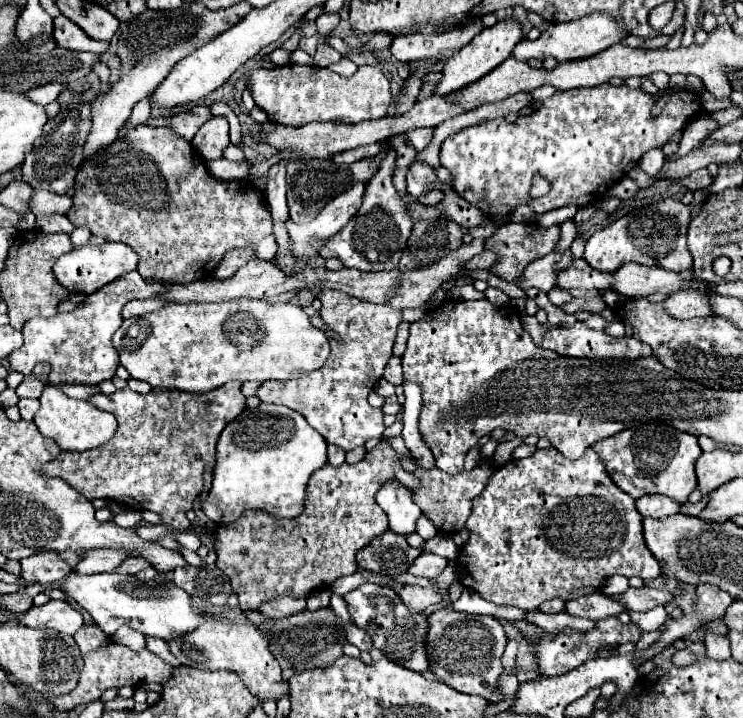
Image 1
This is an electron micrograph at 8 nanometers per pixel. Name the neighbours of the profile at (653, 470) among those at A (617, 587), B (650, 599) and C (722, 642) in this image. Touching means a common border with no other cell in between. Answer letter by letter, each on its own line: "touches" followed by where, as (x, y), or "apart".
A: apart
B: apart
C: apart

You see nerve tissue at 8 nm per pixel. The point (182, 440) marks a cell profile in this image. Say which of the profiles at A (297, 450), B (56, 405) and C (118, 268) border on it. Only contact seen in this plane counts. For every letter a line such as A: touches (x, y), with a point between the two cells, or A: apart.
A: touches (220, 435)
B: touches (108, 439)
C: apart

